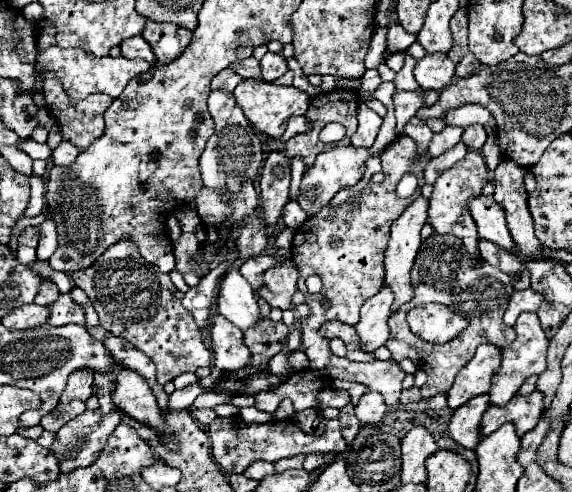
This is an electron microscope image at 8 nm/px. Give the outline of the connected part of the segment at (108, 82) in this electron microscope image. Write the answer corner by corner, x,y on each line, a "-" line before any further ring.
48,46
46,50
42,50
36,56
34,62
34,70
36,70
36,82
34,82
34,92
42,92
44,86
44,74
52,72
64,86
64,92
68,94
68,98
86,98
90,94
96,92
106,92
108,96
116,98
120,96
120,92
126,88
128,80
134,78
140,72
146,72
148,68
152,68
150,62
136,58
136,60
128,60
128,58
112,58
112,56
104,56
104,58
96,58
90,52
84,52
80,48
58,48
58,46

